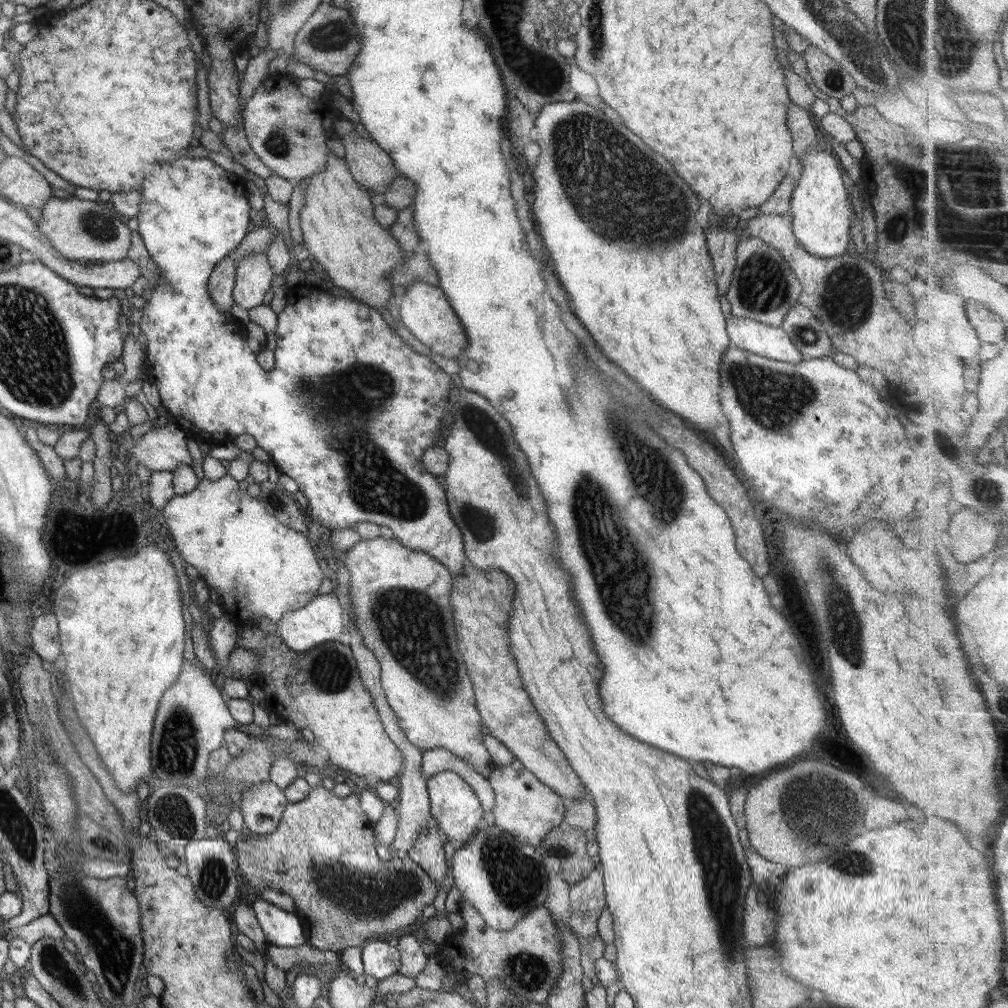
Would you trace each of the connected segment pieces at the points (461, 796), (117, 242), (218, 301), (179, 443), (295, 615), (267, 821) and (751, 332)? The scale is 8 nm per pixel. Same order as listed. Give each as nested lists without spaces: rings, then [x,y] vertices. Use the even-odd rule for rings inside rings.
[[[451,771],[438,772],[426,780],[430,815],[439,828],[442,838],[450,840],[452,845],[461,846],[467,843],[478,827],[483,824],[484,810],[471,787],[458,775]]]
[[[52,196],[41,211],[42,217],[36,222],[38,229],[47,237],[50,245],[67,260],[94,260],[97,263],[107,263],[123,260],[127,256],[131,240],[130,231],[123,218],[117,215],[110,205],[99,201],[80,200],[75,196],[68,199]]]
[[[225,257],[214,266],[206,283],[211,302],[222,312],[228,312],[234,303],[232,289],[235,269],[234,260]]]
[[[167,422],[164,426],[152,426],[137,441],[132,441],[130,454],[137,464],[143,464],[149,471],[169,471],[171,473],[180,464],[186,464],[190,467],[193,462],[185,446],[185,438],[184,432],[178,427],[178,424],[173,422]]]
[[[331,593],[326,595],[317,595],[309,602],[297,610],[291,610],[285,613],[277,623],[276,630],[283,642],[295,650],[295,652],[305,652],[313,646],[319,646],[324,642],[337,641],[343,632],[343,607],[338,603],[337,597]]]
[[[271,781],[243,789],[238,806],[243,826],[256,835],[270,833],[276,829],[287,803],[283,791]]]
[[[731,315],[726,319],[726,333],[731,345],[745,352],[791,364],[803,360],[781,327],[775,328],[748,318],[735,318]]]

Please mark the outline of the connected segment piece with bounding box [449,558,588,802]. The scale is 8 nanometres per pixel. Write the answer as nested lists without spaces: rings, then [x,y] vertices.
[[[467,558],[463,561],[463,566],[462,574],[452,574],[449,595],[451,618],[459,652],[472,680],[476,709],[482,723],[487,726],[493,738],[505,745],[515,760],[564,802],[583,798],[588,790],[571,770],[561,749],[548,735],[543,719],[536,713],[524,689],[515,659],[510,653],[505,623],[509,620],[512,609],[514,582],[502,570],[475,568]]]

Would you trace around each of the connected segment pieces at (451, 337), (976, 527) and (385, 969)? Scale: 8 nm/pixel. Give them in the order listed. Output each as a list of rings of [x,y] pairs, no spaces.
[[[412,283],[405,287],[403,298],[400,298],[399,316],[401,324],[427,346],[432,353],[440,354],[445,358],[458,358],[468,346],[468,340],[455,311],[451,308],[447,297],[437,286],[426,283]]]
[[[963,508],[951,520],[951,536],[955,558],[969,564],[995,550],[999,542],[999,528],[993,520],[985,520],[975,510]]]
[[[370,940],[360,950],[362,973],[377,981],[383,981],[397,974],[400,961],[396,947],[383,941]]]

